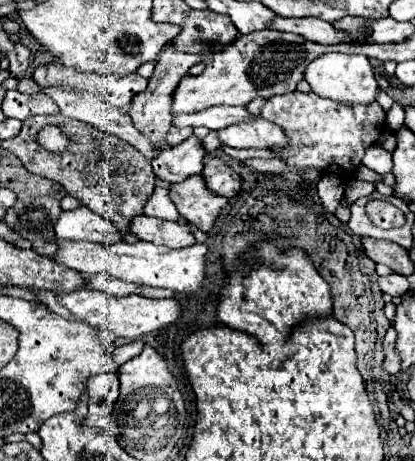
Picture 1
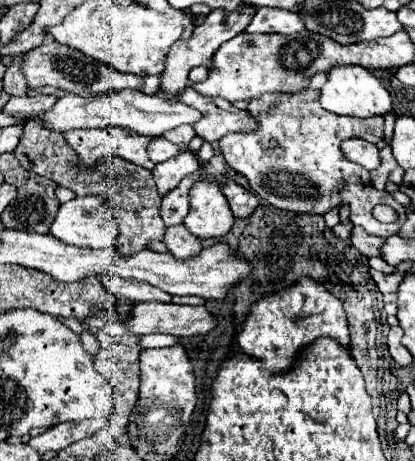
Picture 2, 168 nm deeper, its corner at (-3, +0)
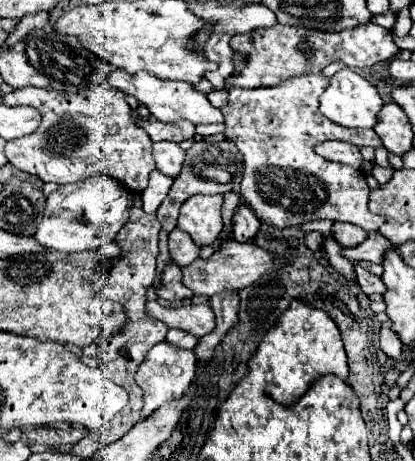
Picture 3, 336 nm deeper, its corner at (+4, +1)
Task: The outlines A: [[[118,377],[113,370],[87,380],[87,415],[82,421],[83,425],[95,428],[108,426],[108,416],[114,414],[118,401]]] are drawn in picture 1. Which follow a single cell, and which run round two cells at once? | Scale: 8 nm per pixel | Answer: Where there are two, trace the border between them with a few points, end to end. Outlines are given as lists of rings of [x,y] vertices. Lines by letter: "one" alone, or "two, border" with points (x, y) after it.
A: one

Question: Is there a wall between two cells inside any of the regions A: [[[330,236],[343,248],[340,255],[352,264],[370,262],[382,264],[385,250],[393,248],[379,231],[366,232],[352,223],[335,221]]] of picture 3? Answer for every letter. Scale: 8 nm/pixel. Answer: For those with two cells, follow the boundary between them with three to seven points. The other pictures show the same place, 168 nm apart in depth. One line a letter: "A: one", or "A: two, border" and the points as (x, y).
A: two, border (367, 232), (365, 238), (358, 244), (342, 247)

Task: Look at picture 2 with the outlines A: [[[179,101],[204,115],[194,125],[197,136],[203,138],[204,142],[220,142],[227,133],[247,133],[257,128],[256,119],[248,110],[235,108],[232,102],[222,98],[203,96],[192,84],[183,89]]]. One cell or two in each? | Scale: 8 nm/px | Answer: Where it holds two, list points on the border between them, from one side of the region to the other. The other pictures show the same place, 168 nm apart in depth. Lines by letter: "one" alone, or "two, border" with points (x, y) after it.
A: one

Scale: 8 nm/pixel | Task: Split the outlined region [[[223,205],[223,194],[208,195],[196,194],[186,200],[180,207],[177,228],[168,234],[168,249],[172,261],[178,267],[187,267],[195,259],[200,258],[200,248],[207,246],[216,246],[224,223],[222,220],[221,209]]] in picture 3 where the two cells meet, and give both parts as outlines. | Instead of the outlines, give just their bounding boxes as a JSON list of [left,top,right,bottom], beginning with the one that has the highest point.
[[177,194,224,248],[168,229,200,267]]

